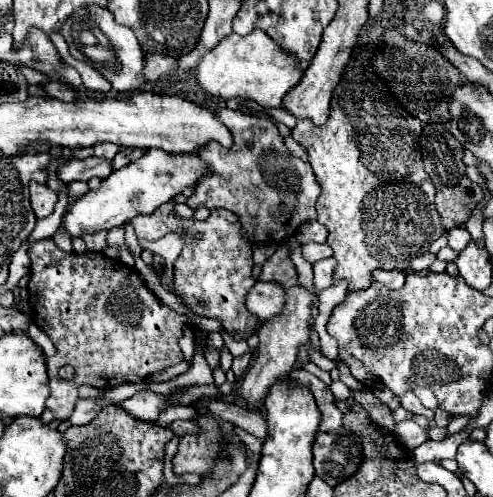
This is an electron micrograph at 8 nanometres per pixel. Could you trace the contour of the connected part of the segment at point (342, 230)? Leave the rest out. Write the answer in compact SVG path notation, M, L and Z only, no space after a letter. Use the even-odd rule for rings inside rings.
M356 65L356 67L346 69L344 77L340 79L338 87L334 89L332 103L330 103L330 117L328 117L328 121L322 127L316 127L310 119L300 119L298 125L292 129L292 137L302 147L306 147L308 161L310 161L310 165L314 169L318 185L322 187L322 193L320 193L318 203L316 203L316 211L318 211L318 221L322 225L326 225L326 229L328 229L328 245L334 249L334 257L338 261L336 271L334 271L334 279L342 279L342 277L348 279L350 281L350 289L354 289L354 291L356 289L364 289L364 287L370 285L370 273L374 269L400 269L400 267L408 267L410 259L414 259L416 255L426 253L428 247L444 233L444 227L442 227L442 221L440 221L440 215L438 215L436 203L434 203L434 193L436 193L434 191L434 183L432 183L432 179L428 177L428 173L424 171L424 165L422 165L422 153L420 153L420 147L418 147L420 133L422 133L422 121L418 117L414 117L412 113L408 113L388 93L388 83L384 79L380 79L370 65Z

